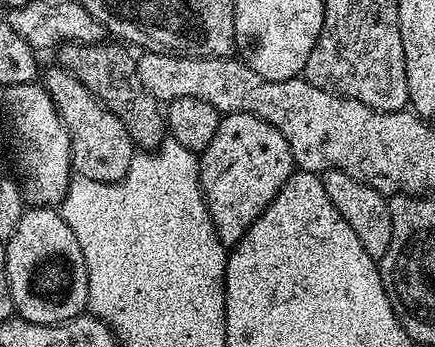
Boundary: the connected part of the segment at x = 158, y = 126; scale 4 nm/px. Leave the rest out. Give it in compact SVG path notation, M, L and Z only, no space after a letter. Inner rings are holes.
M115 40L89 44L65 42L57 50L58 65L77 76L77 80L81 80L81 84L85 84L85 88L89 88L89 92L93 92L93 96L97 96L97 100L101 100L101 104L105 104L117 116L117 120L125 124L125 132L129 132L136 147L158 148L169 134L165 110L159 99L145 88L139 75L136 55L133 56L130 52L132 53L126 45Z

